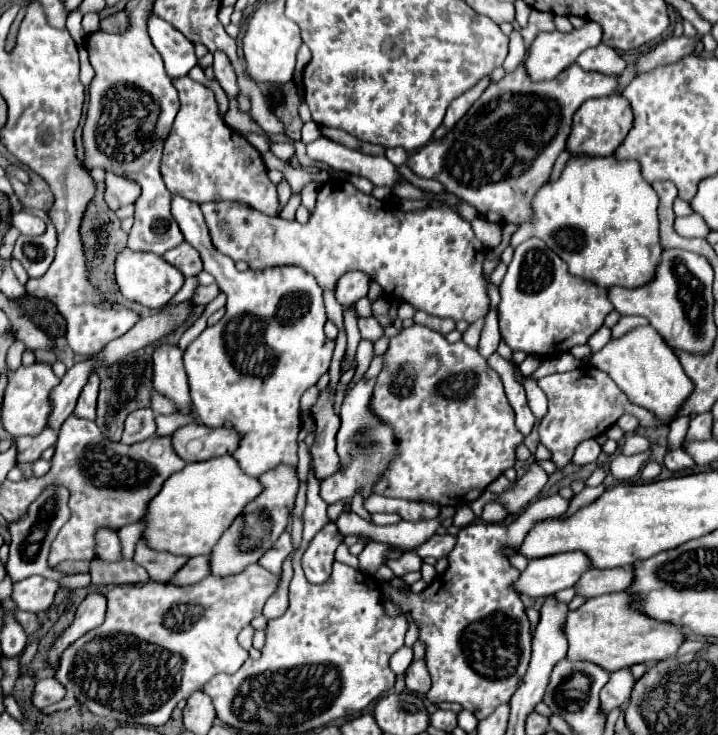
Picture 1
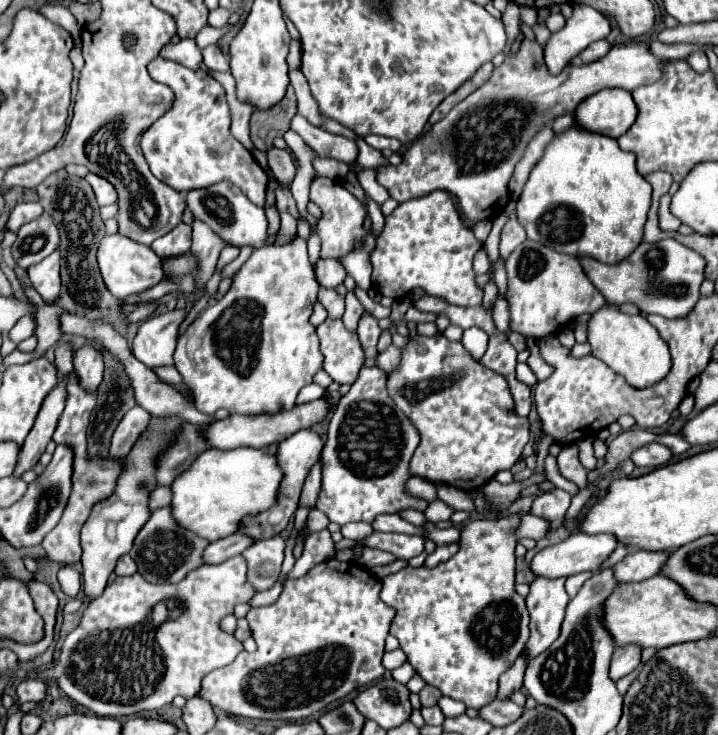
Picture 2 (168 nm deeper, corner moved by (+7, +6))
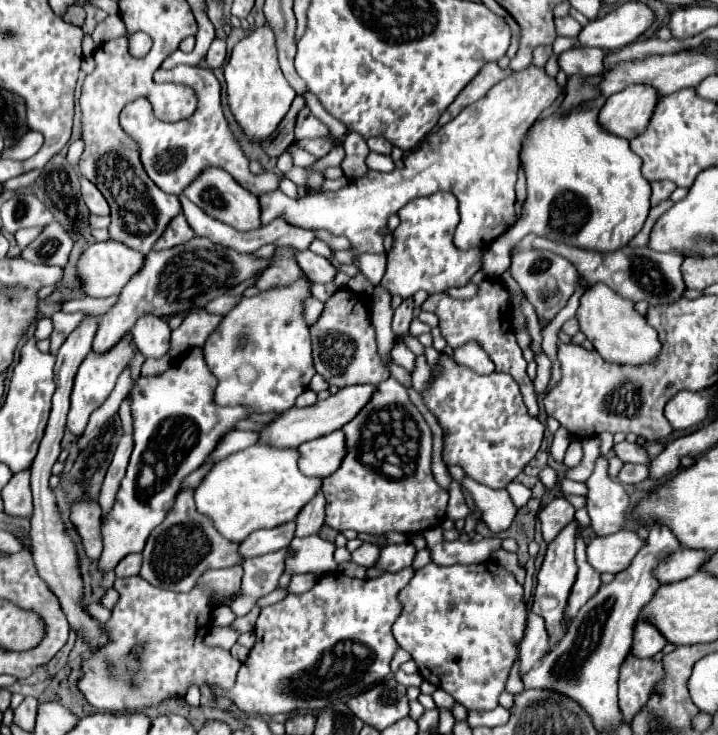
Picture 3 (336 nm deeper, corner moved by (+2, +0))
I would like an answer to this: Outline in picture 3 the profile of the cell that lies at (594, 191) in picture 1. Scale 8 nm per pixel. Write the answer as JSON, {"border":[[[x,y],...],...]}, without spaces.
{"border":[[[574,108],[568,116],[552,114],[532,126],[522,144],[520,160],[526,168],[528,196],[520,220],[496,242],[492,242],[482,256],[482,272],[488,278],[498,278],[511,264],[510,248],[526,234],[538,234],[554,242],[576,246],[594,252],[614,252],[624,248],[644,226],[650,210],[650,182],[642,176],[642,158],[638,158],[624,138],[604,132],[598,124],[598,110]]]}

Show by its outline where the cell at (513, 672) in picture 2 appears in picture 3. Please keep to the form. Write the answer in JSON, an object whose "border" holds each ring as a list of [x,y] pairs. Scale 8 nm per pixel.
{"border":[[[530,614],[528,628],[524,634],[524,640],[520,644],[520,668],[518,676],[522,678],[526,672],[530,672],[546,654],[548,654],[548,634],[544,628],[544,620],[536,614]]]}

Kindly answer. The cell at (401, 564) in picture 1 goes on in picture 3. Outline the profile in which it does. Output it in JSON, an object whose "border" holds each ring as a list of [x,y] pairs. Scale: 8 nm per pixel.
{"border":[[[370,542],[362,544],[358,550],[352,552],[352,560],[360,566],[366,566],[366,568],[372,568],[378,562],[378,558],[380,558],[380,548]]]}

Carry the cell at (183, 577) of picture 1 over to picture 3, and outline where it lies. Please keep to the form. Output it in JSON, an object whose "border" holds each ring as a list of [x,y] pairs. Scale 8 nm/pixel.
{"border":[[[286,522],[284,526],[276,526],[270,530],[256,530],[238,544],[238,554],[242,556],[242,560],[246,560],[286,548],[294,538],[294,528],[294,522]]]}

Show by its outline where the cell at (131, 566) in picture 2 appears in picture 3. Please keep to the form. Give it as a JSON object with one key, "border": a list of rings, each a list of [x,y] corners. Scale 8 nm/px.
{"border":[[[130,554],[128,558],[124,558],[118,568],[114,570],[116,578],[128,578],[128,576],[136,576],[140,572],[140,564],[142,564],[142,556],[140,554]]]}

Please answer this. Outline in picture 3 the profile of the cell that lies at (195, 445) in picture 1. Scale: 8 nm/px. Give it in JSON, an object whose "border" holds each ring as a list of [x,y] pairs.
{"border":[[[372,384],[346,386],[336,396],[330,396],[326,400],[318,400],[314,406],[308,406],[308,408],[294,406],[294,408],[282,412],[276,420],[272,420],[270,424],[266,424],[260,430],[262,444],[278,446],[278,448],[298,448],[302,442],[314,440],[318,436],[326,436],[326,434],[342,428],[346,422],[350,422],[360,412],[360,408],[370,400],[372,392],[374,392],[374,386]]]}

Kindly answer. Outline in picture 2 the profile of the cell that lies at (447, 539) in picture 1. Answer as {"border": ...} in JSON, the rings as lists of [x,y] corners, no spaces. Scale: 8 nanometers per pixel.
{"border":[[[373,532],[365,540],[365,546],[391,552],[399,560],[411,560],[413,556],[417,556],[417,554],[423,552],[423,538],[421,536],[407,536],[407,534]]]}

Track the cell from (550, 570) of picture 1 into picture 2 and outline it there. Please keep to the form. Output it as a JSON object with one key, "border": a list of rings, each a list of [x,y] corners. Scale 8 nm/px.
{"border":[[[571,534],[567,540],[543,548],[541,552],[537,552],[537,556],[531,562],[531,572],[535,576],[549,576],[549,578],[559,578],[559,576],[573,576],[579,572],[587,572],[587,570],[599,570],[599,566],[611,556],[611,552],[617,548],[617,538],[613,534]]]}

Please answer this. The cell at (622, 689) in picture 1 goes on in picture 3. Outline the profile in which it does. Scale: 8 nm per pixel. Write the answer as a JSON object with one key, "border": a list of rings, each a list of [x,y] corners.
{"border":[[[640,622],[638,628],[634,630],[634,642],[632,642],[630,654],[638,658],[648,658],[660,652],[664,646],[666,646],[664,636],[652,624]]]}

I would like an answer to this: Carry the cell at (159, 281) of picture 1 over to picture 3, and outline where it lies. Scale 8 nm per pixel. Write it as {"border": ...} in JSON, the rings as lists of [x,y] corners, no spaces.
{"border":[[[114,240],[96,242],[82,254],[78,262],[78,276],[82,278],[82,286],[88,296],[94,296],[94,298],[118,296],[126,286],[126,282],[130,282],[130,278],[138,274],[138,270],[142,270],[142,262],[144,262],[144,254],[128,248],[122,242],[114,242]]]}

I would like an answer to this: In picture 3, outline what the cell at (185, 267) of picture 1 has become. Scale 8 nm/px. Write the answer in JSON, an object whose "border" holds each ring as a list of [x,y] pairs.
{"border":[[[180,214],[168,224],[162,238],[154,244],[154,250],[166,250],[170,246],[180,246],[182,242],[188,242],[190,238],[194,238],[194,230],[190,230],[186,218]]]}

